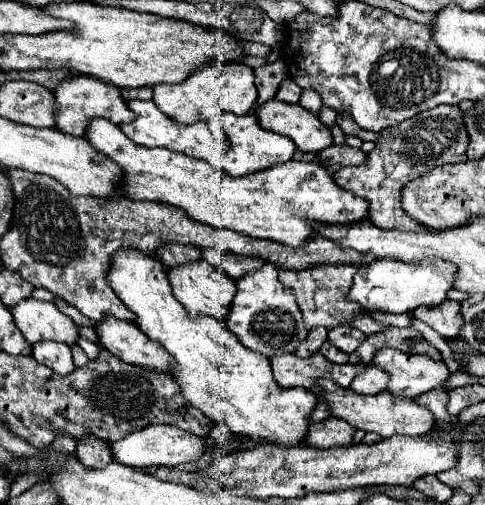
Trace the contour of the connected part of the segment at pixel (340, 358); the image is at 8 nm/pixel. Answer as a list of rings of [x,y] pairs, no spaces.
[[[325,342],[323,346],[321,346],[321,350],[319,350],[329,362],[333,362],[333,364],[345,364],[347,362],[347,358],[349,358],[349,354],[345,354],[345,352],[341,352],[341,350],[337,350],[335,346],[331,346],[329,342]]]

